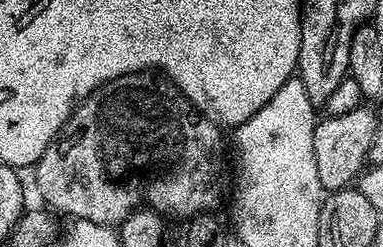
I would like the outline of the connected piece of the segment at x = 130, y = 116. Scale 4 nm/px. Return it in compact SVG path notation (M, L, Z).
M156 72L127 74L100 86L68 117L56 141L36 161L36 190L44 197L43 205L57 215L72 214L68 216L113 228L144 207L169 219L194 218L215 211L220 202L220 173L224 170L224 138L220 134L221 127L203 118L167 78Z

